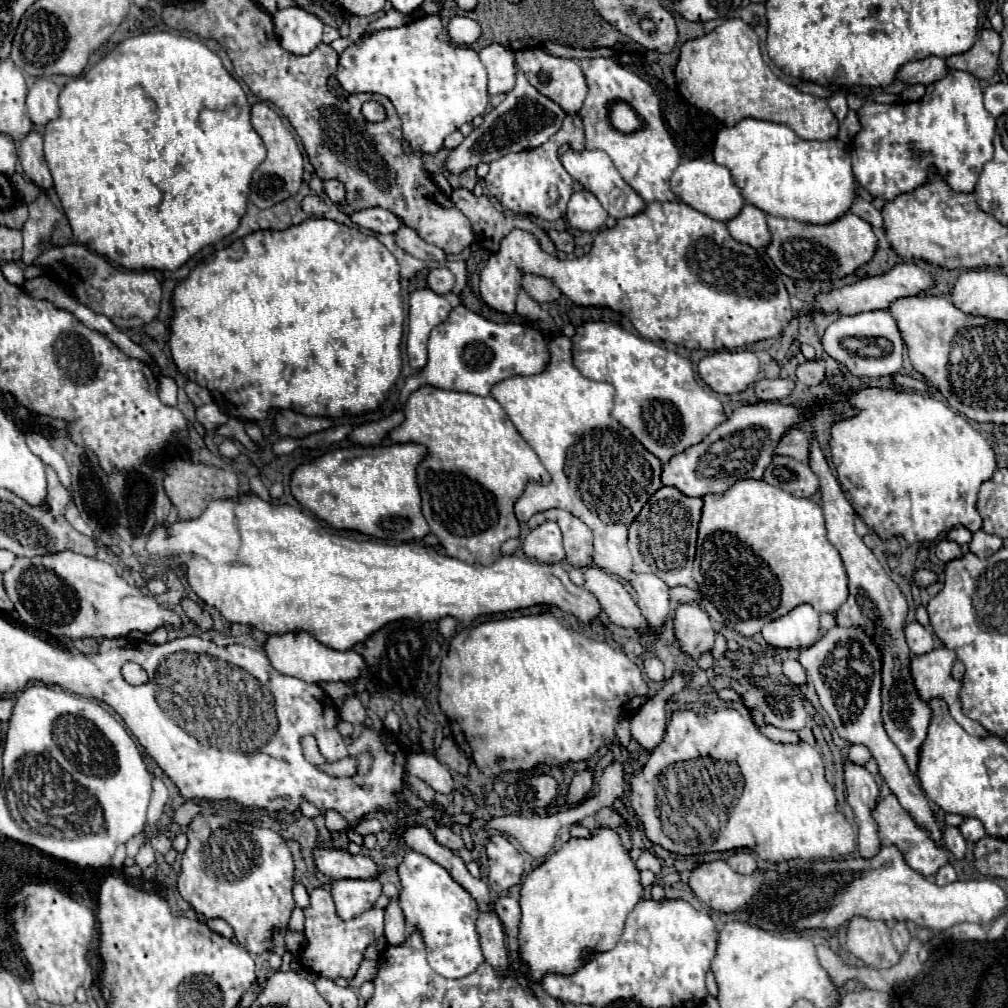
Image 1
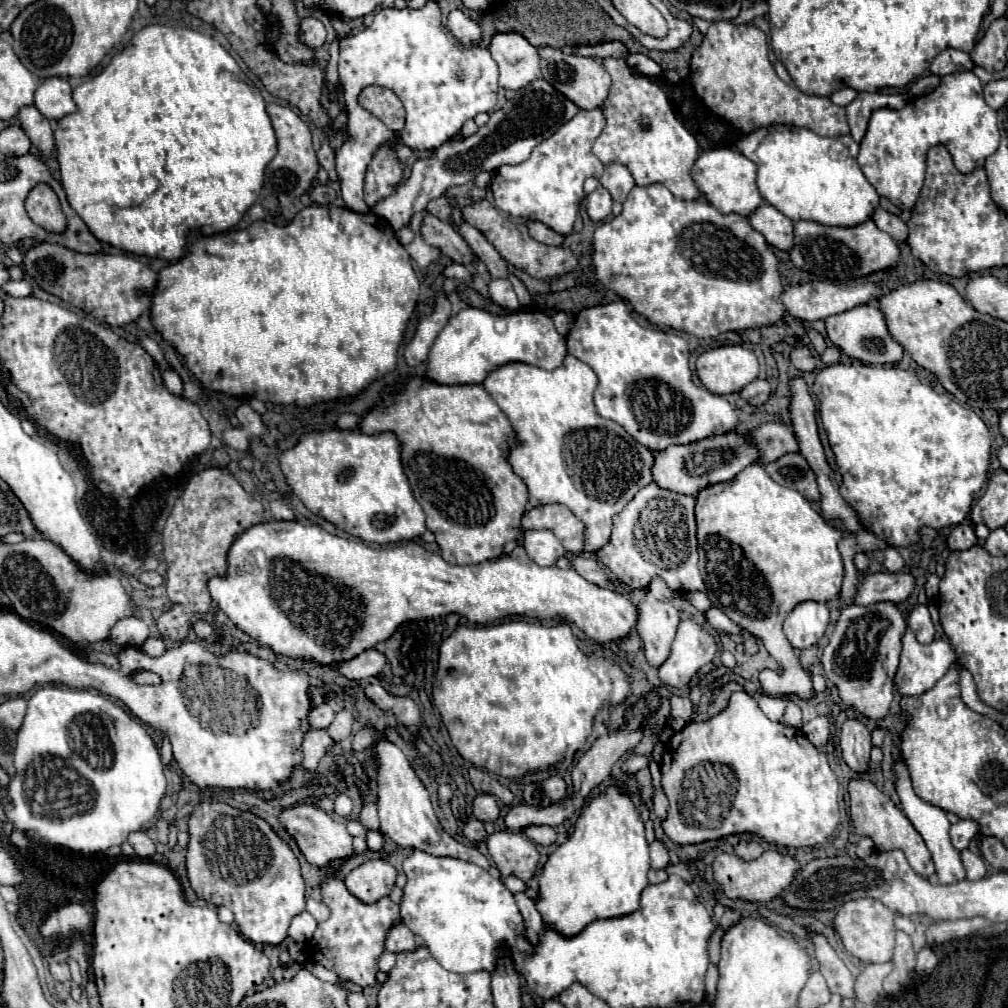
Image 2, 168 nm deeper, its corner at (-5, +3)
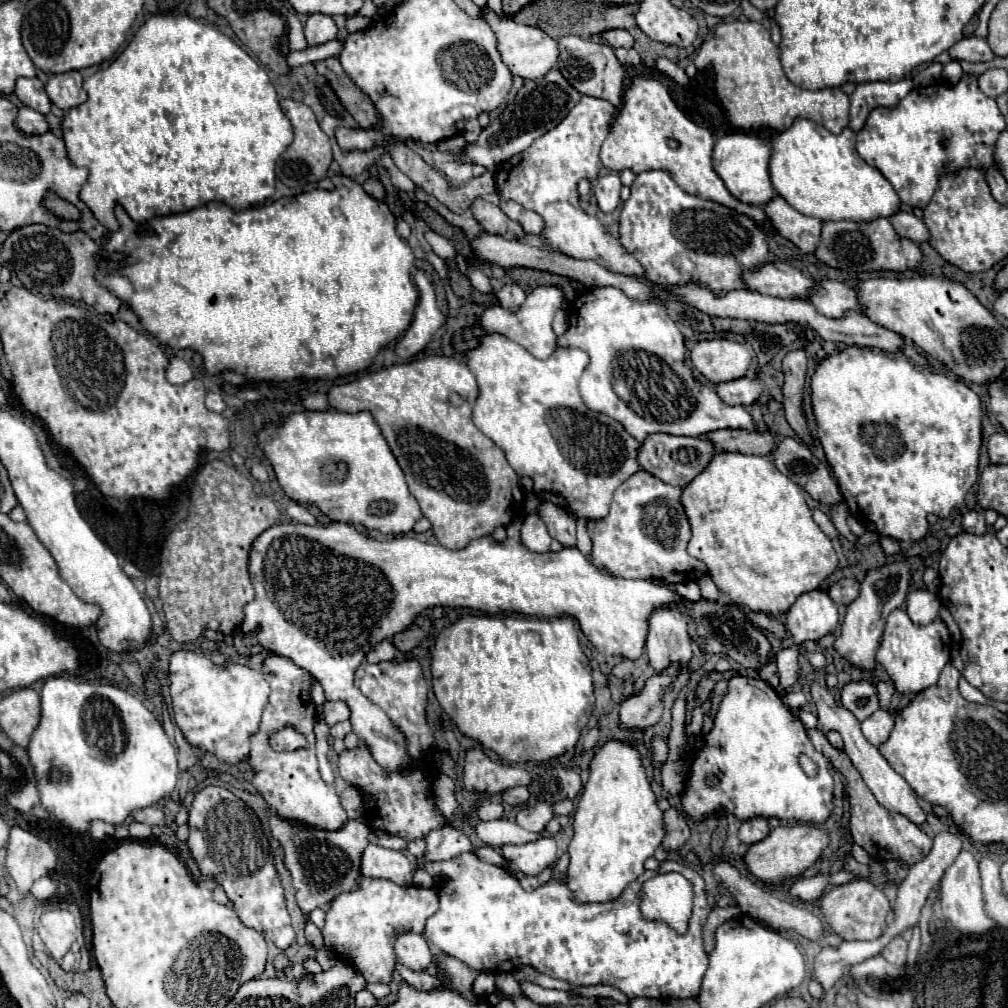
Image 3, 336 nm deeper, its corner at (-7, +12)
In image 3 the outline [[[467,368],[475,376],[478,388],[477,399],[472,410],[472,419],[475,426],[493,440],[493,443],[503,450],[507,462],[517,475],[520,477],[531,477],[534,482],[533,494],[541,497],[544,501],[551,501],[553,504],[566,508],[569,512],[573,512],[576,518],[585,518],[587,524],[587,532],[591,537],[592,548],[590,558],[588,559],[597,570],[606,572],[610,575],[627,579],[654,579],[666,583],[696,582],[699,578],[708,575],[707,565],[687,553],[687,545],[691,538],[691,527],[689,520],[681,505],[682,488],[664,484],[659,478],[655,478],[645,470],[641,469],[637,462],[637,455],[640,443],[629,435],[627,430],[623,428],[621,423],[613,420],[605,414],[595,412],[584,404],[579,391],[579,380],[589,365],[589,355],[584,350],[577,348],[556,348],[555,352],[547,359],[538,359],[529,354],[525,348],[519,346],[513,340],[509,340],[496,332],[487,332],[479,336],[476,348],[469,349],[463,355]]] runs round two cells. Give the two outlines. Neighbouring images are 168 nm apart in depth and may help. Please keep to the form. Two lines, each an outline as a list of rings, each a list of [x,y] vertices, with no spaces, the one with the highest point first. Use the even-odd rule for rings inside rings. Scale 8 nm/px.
[[[487,332],[479,336],[476,348],[466,351],[463,357],[478,388],[472,410],[475,426],[503,450],[517,475],[531,477],[533,494],[566,508],[576,518],[583,517],[585,521],[607,516],[615,490],[641,470],[637,462],[640,443],[617,420],[584,404],[579,380],[589,365],[589,355],[577,348],[556,348],[549,358],[538,359],[513,340],[496,332]]]
[[[643,469],[627,478],[615,490],[607,516],[586,521],[592,541],[589,562],[597,570],[627,579],[681,583],[708,575],[707,565],[687,553],[691,527],[681,505],[681,491]]]

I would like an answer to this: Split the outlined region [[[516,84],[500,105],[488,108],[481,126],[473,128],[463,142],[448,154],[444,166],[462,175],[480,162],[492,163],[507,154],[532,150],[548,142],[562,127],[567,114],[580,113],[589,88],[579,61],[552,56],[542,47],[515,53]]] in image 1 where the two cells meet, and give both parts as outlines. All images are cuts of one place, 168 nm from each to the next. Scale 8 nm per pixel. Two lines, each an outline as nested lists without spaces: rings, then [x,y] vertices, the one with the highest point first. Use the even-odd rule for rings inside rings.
[[[537,47],[516,51],[515,64],[538,92],[559,104],[566,114],[580,113],[589,88],[579,61],[552,56],[542,47]]]
[[[517,69],[516,84],[511,92],[505,95],[500,105],[488,108],[487,113],[483,115],[481,126],[473,128],[463,142],[452,149],[444,166],[452,174],[462,175],[480,162],[492,163],[507,154],[537,148],[548,142],[552,135],[556,135],[566,116],[559,104],[538,92],[524,77],[524,73]]]

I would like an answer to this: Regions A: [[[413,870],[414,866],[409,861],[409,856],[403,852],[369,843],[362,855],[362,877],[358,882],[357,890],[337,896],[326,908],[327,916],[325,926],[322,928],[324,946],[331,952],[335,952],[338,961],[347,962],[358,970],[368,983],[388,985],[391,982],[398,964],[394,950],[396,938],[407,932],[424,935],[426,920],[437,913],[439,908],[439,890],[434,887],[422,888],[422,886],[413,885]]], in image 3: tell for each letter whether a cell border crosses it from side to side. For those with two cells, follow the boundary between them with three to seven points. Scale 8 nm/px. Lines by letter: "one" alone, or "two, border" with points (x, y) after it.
A: two, border (362, 877), (383, 877), (400, 885), (412, 885)

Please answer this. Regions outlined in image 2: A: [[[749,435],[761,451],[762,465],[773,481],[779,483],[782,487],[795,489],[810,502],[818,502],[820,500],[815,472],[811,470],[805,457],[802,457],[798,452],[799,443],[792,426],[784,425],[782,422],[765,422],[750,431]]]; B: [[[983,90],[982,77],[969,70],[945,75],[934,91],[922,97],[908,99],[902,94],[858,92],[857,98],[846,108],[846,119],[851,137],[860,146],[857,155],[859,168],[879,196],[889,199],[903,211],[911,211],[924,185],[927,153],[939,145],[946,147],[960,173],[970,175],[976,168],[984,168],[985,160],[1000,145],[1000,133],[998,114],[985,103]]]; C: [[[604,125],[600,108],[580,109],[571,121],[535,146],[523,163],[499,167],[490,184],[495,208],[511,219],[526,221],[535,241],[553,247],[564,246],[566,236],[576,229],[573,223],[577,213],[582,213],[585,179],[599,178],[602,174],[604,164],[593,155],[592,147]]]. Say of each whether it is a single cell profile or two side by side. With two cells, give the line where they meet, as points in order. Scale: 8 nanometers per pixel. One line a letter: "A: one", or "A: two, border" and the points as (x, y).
A: two, border (797, 452), (786, 452), (763, 465)
B: two, border (907, 98), (904, 105), (898, 109), (877, 108), (870, 115), (866, 130), (859, 144)
C: two, border (526, 221), (528, 219), (540, 220), (565, 236)

